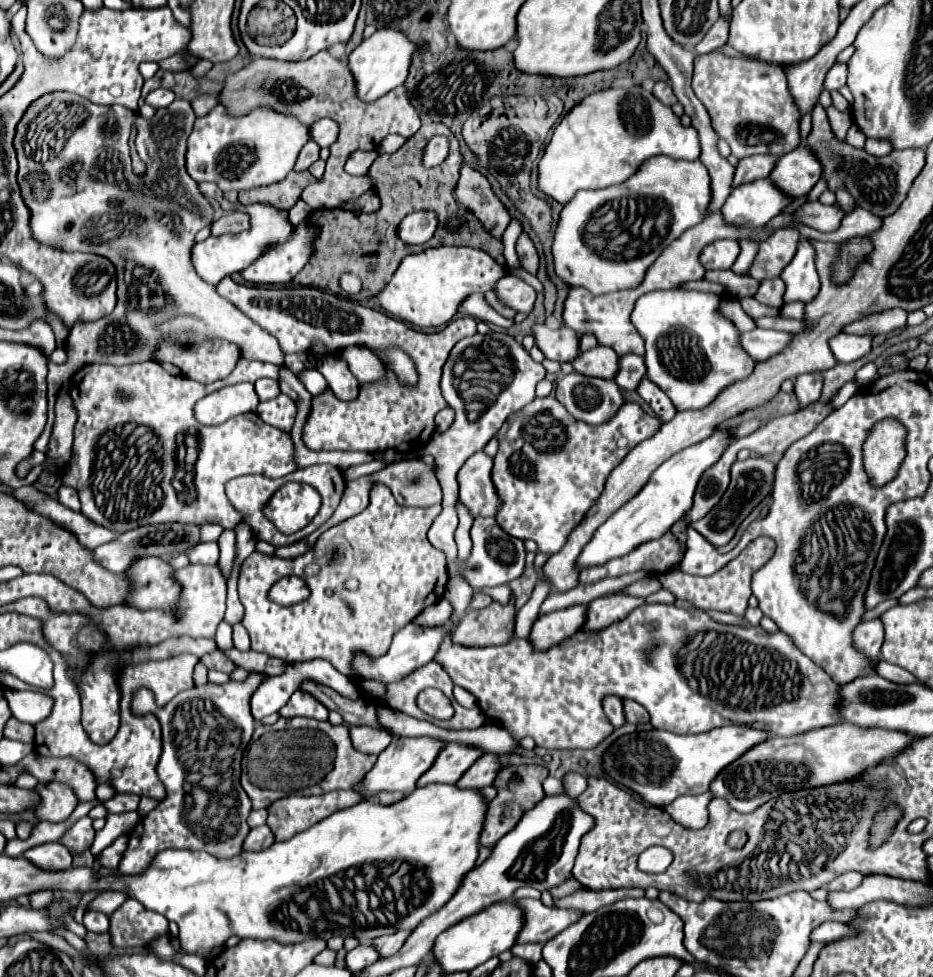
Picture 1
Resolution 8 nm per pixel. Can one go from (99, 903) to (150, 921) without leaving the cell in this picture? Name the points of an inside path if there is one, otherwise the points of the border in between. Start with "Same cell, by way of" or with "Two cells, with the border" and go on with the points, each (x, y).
Two cells, with the border (109, 917), (110, 914), (113, 914), (113, 911), (116, 910), (116, 908), (119, 908), (121, 905), (123, 905), (125, 901), (128, 901), (130, 896)

